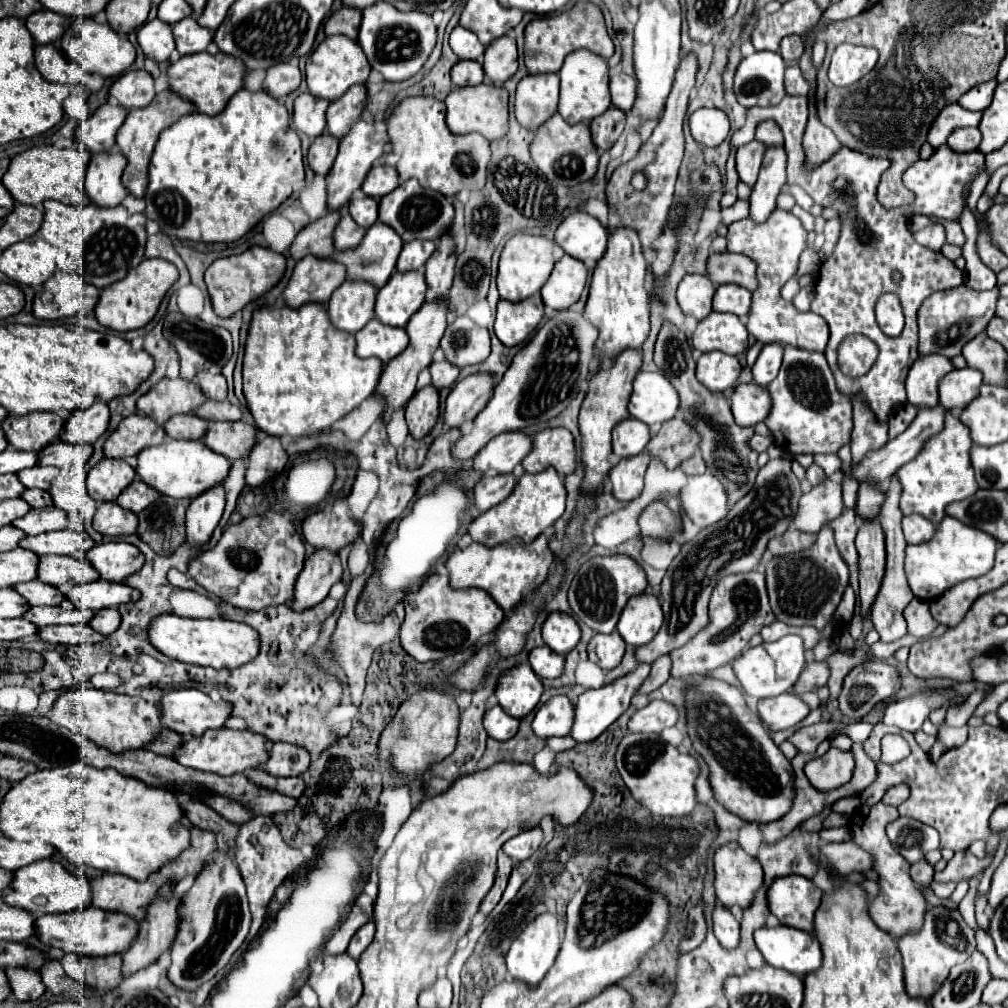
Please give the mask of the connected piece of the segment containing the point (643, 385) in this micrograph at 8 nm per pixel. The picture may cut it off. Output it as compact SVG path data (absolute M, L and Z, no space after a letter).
M639 372L633 380L629 414L647 426L667 422L677 414L679 396L673 384L659 372Z

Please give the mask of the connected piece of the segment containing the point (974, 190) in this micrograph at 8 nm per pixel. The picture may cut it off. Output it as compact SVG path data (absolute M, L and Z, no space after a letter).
M984 170L978 176L980 177L977 177L972 183L970 194L967 199L967 205L971 208L971 210L975 210L975 216L979 214L976 208L977 201L981 194L983 194L984 189L989 181L989 177L986 177L989 176L986 170Z

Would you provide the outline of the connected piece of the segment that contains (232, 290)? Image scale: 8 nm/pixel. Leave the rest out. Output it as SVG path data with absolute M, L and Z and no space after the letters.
M253 246L237 256L215 260L205 272L205 284L213 302L213 310L221 314L221 318L233 316L245 304L249 304L251 300L259 298L263 292L273 288L283 278L283 274L285 274L285 256L263 246Z

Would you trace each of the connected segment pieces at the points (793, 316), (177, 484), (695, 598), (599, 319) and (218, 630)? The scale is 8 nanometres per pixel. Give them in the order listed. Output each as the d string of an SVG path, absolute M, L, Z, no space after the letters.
M775 208L773 214L763 224L757 224L751 218L729 224L727 252L745 254L757 264L759 288L753 292L751 312L749 318L745 318L749 334L753 334L763 344L777 342L813 352L823 352L829 340L829 326L825 326L825 320L813 312L799 312L791 302L787 304L779 294L781 286L797 272L799 254L805 248L807 248L807 232L801 226L801 220L781 208Z
M167 438L159 446L149 446L137 456L137 474L157 492L175 498L175 500L193 500L205 490L211 490L217 484L223 484L231 470L231 462L209 450L201 440L173 440Z
M785 458L769 460L759 470L753 490L739 500L721 522L703 528L691 542L681 546L681 552L667 568L667 574L661 582L661 606L665 612L665 622L653 642L637 648L639 662L653 664L661 654L683 646L707 624L707 602L713 586L723 576L751 572L759 564L767 542L773 536L781 536L793 524L801 494L801 482L793 474L791 462Z
M629 228L609 230L607 250L593 270L585 306L585 318L599 328L595 346L603 360L613 360L621 350L641 348L645 342L649 334L649 294L645 290L645 276L647 262L643 258L637 232Z
M163 614L155 618L149 626L149 640L157 650L173 660L181 660L185 664L195 666L211 666L211 668L239 668L259 654L259 634L243 624L233 620L193 620L181 618L177 614Z

